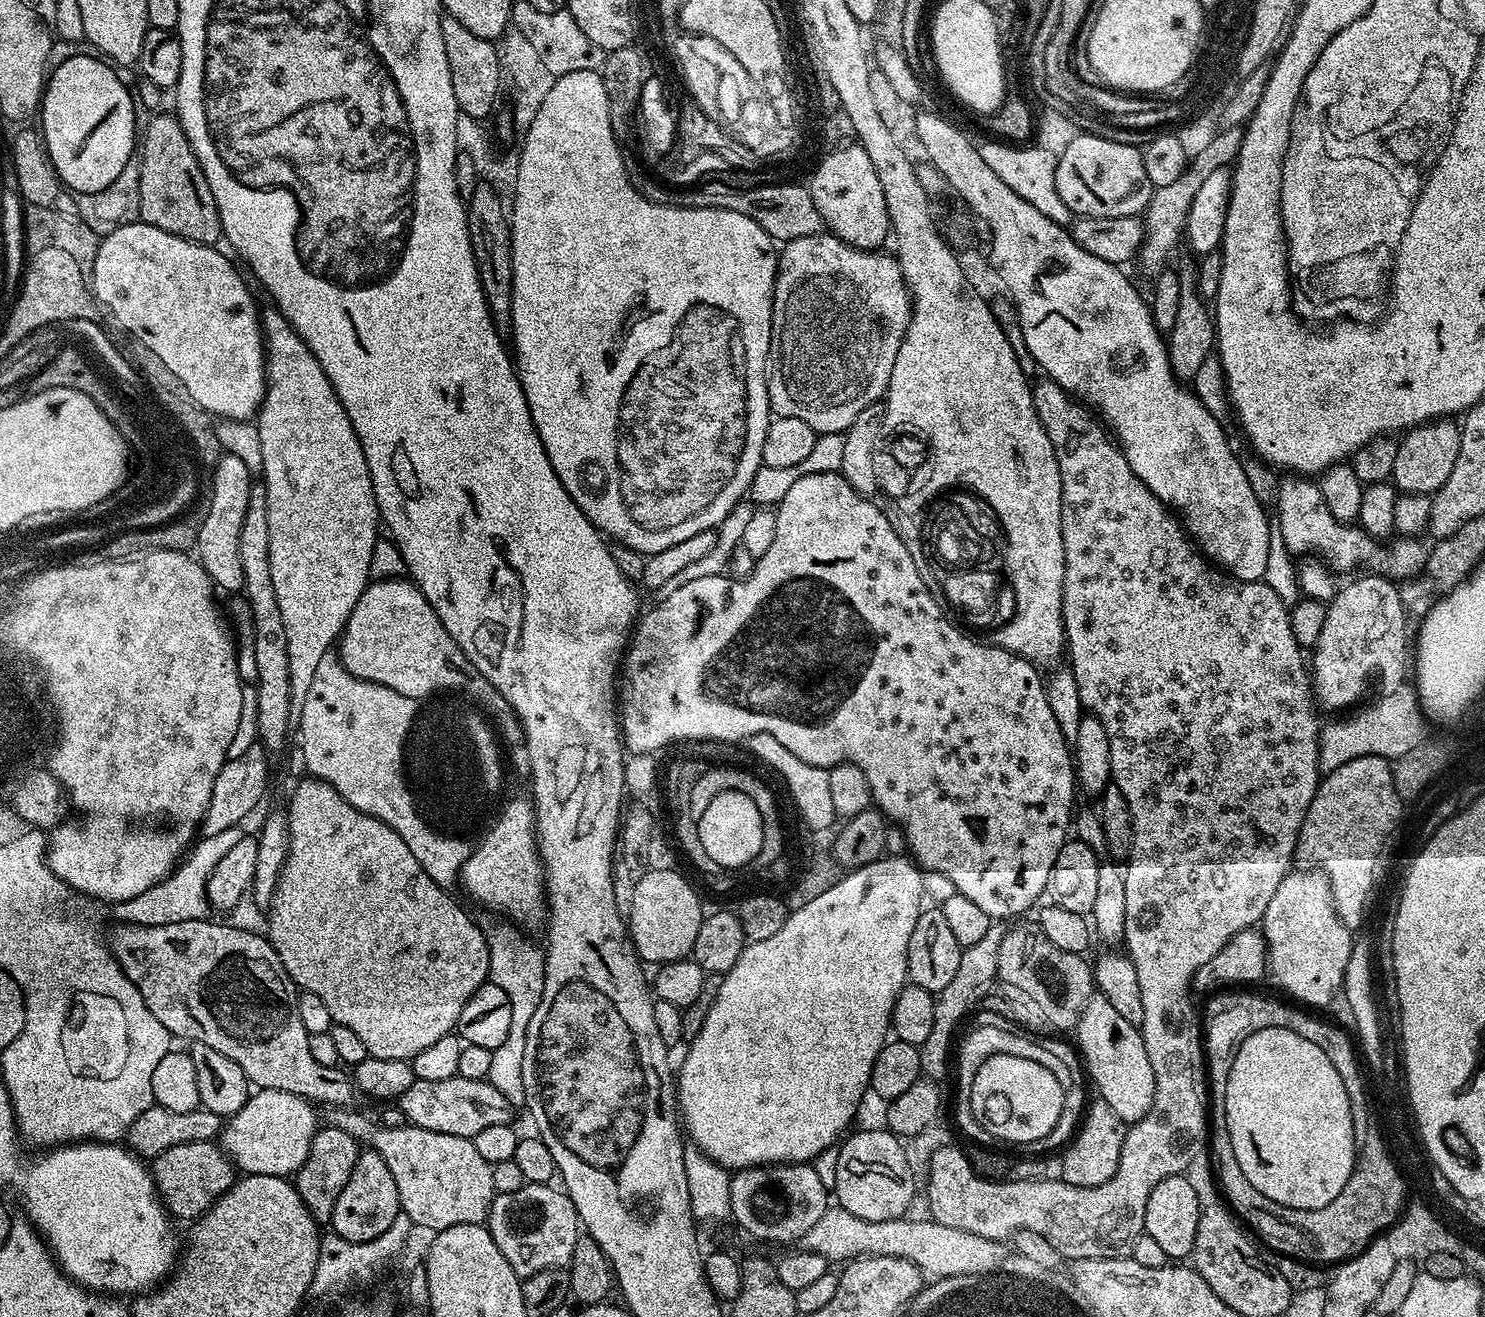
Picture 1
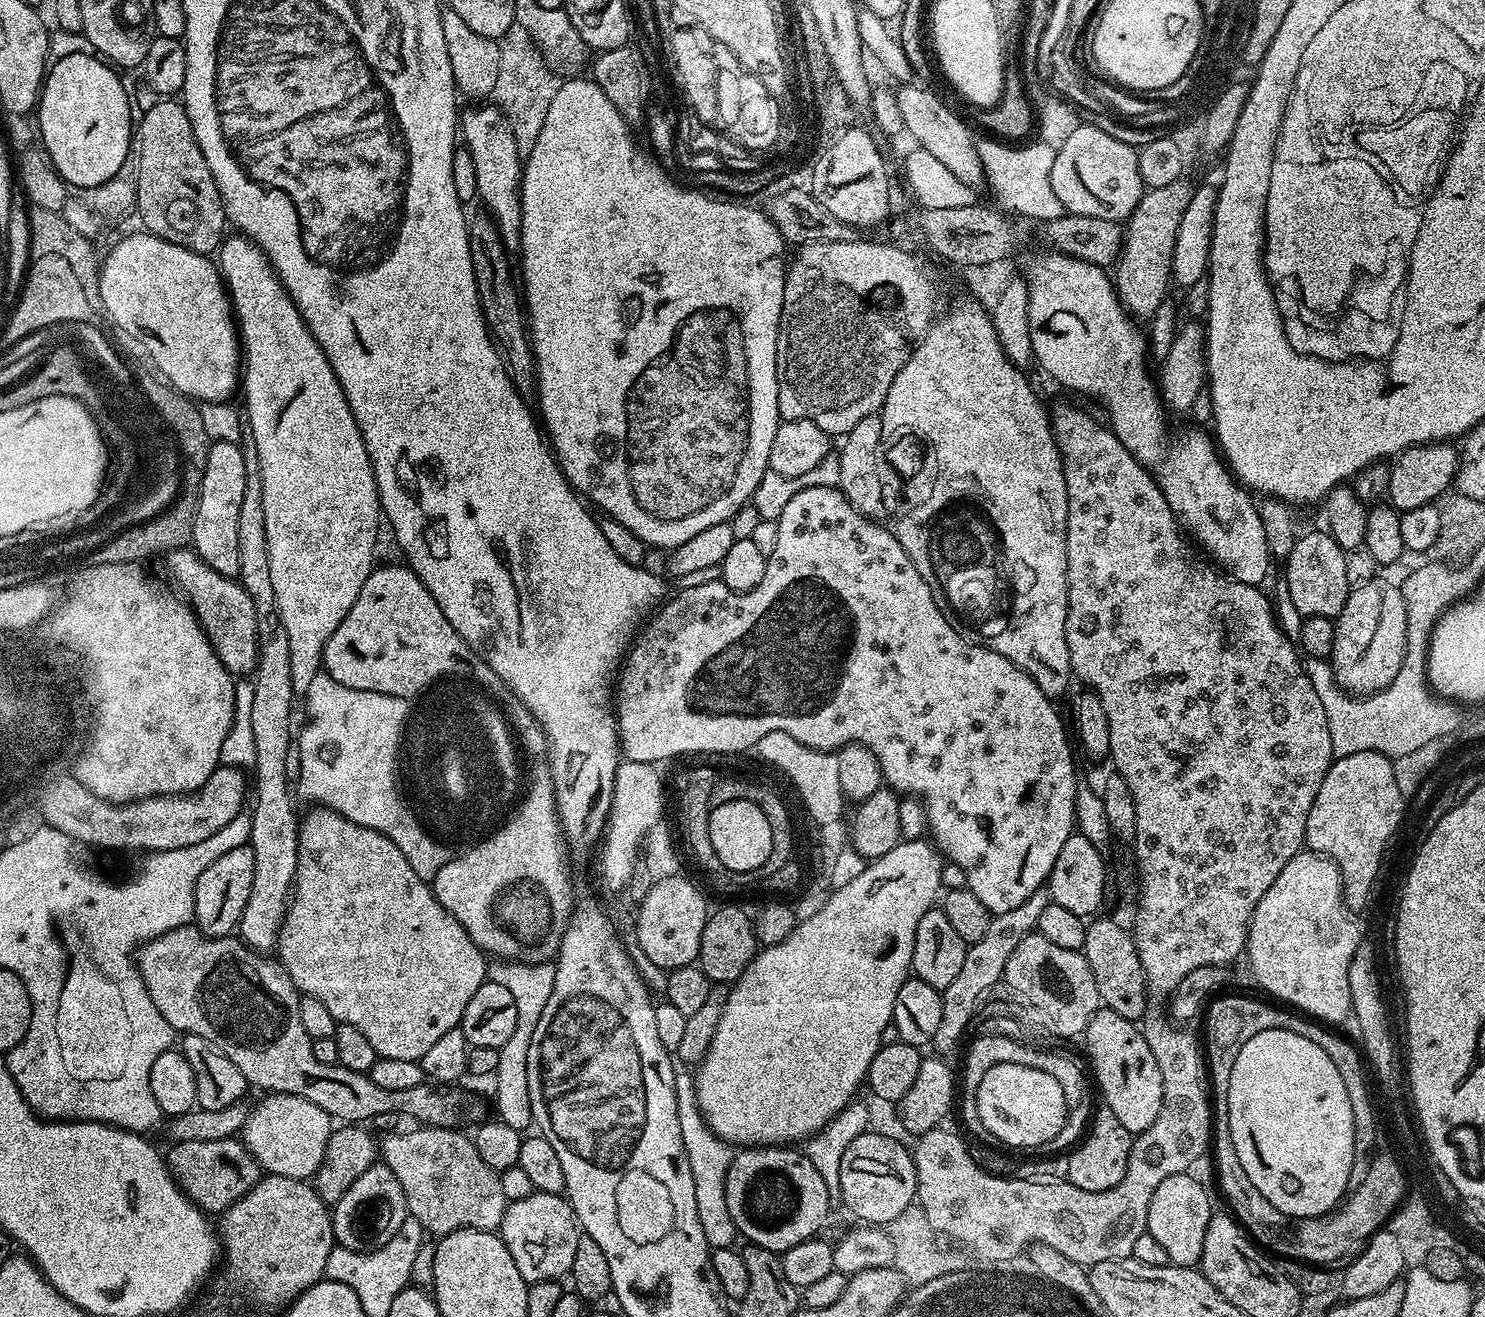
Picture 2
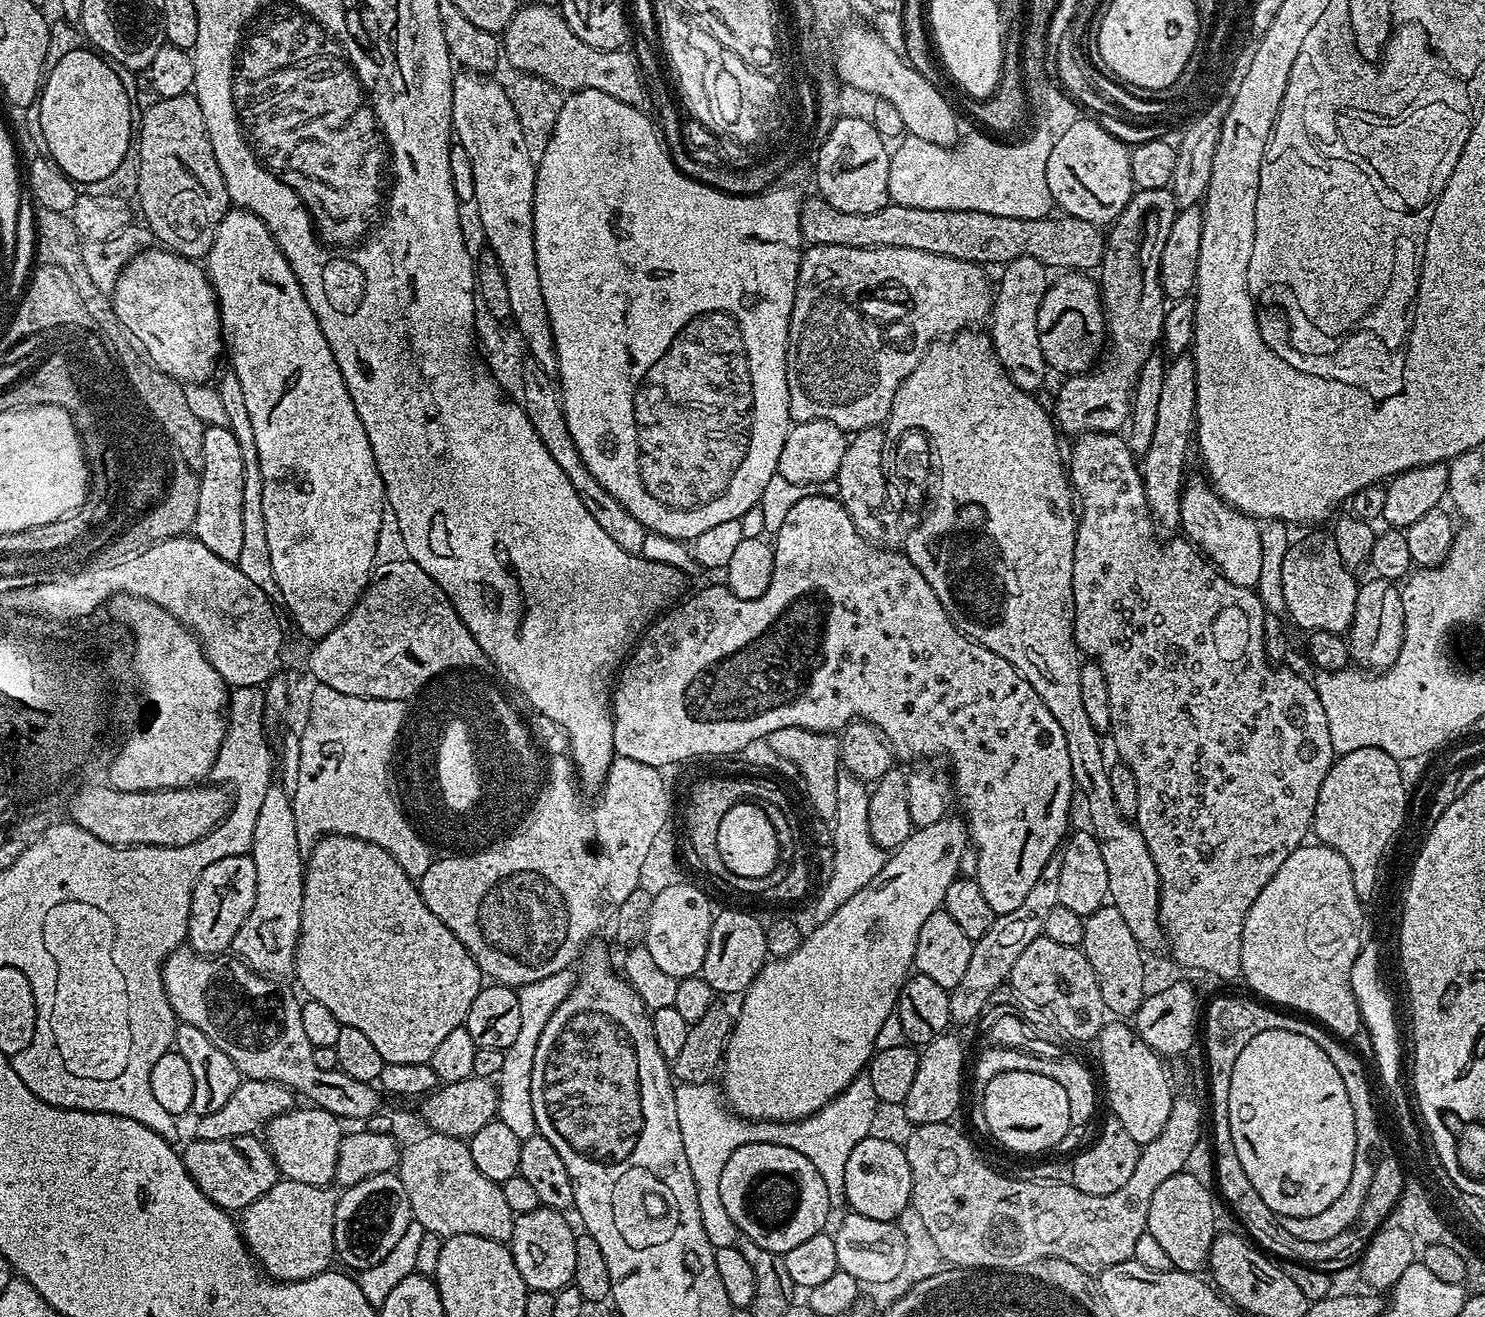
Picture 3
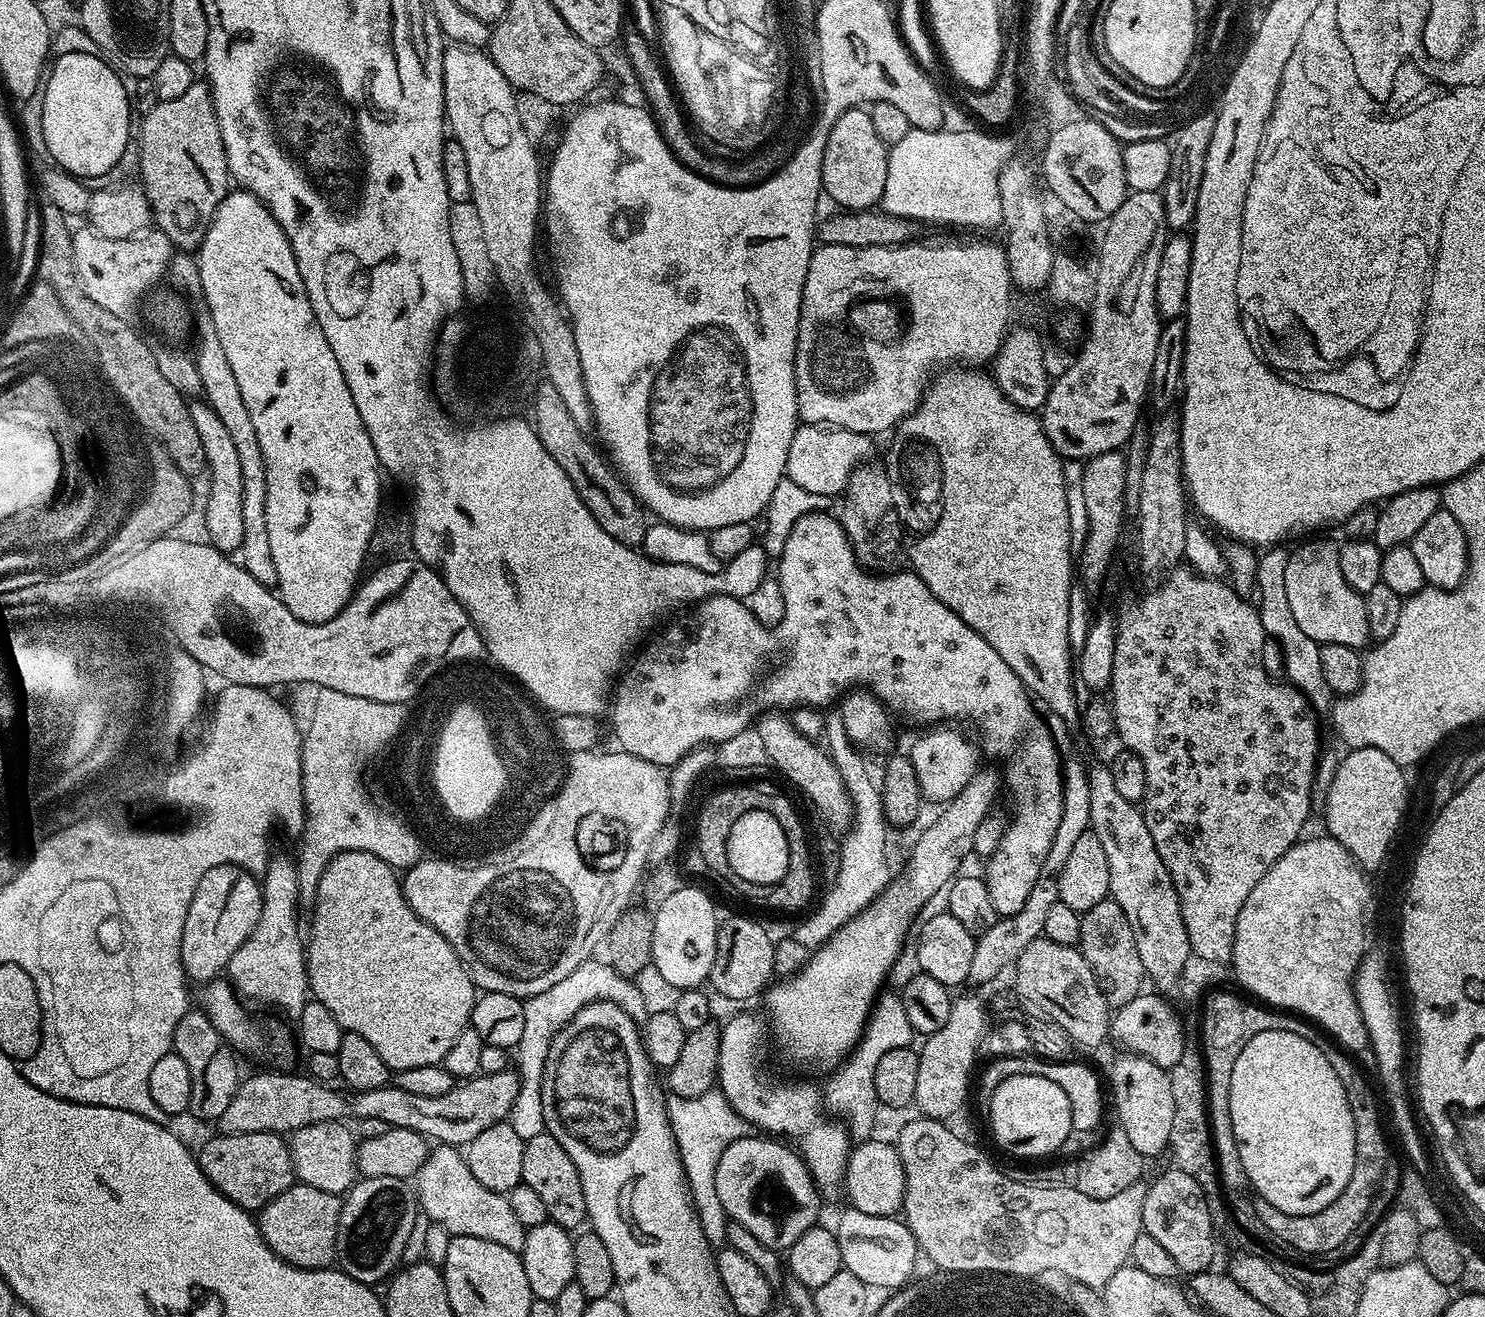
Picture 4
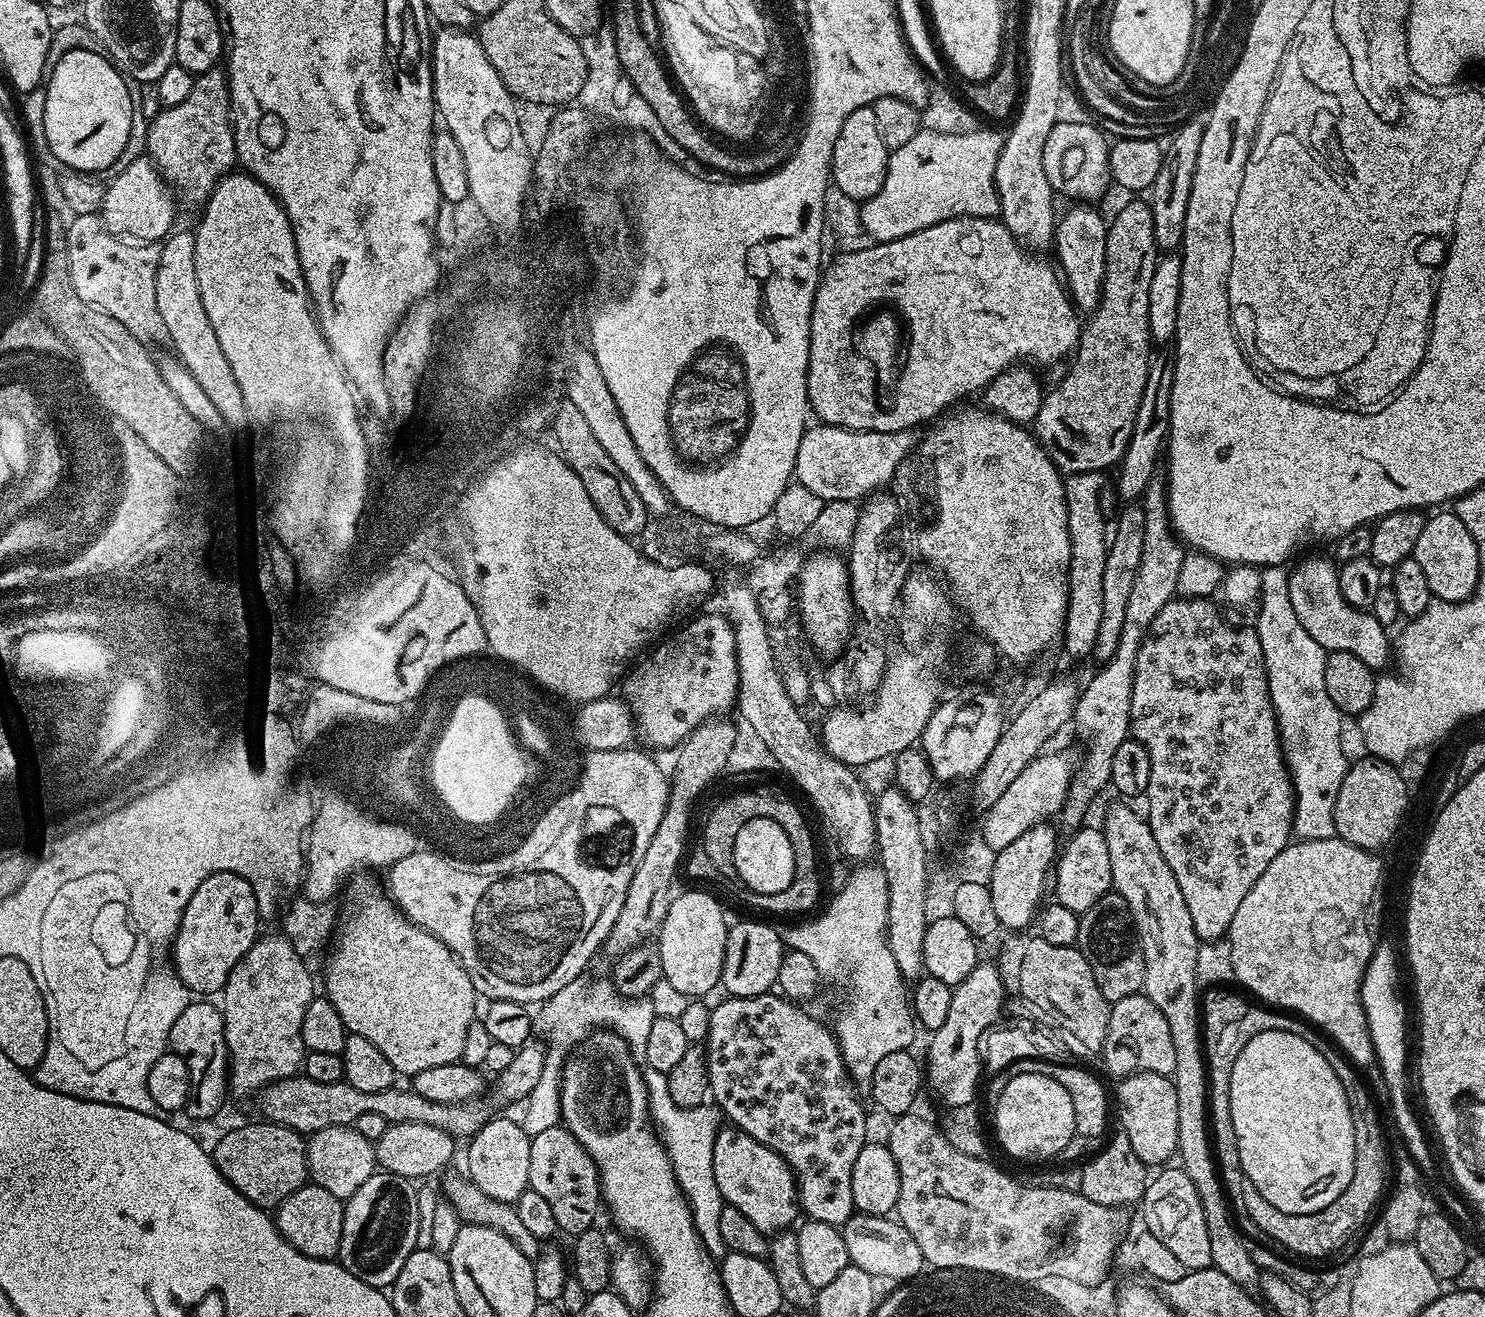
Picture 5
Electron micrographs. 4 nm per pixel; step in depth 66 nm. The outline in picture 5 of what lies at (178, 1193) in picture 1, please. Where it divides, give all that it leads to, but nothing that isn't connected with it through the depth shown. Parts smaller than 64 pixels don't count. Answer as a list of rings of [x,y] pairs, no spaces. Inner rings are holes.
[[[259,1122],[260,1124],[244,1124],[241,1128],[232,1128],[216,1144],[216,1149],[211,1149],[210,1155],[218,1170],[226,1178],[230,1186],[234,1186],[252,1204],[265,1210],[275,1210],[280,1203],[294,1190],[304,1187],[309,1179],[308,1174],[308,1146],[301,1133],[290,1130],[281,1124]]]

